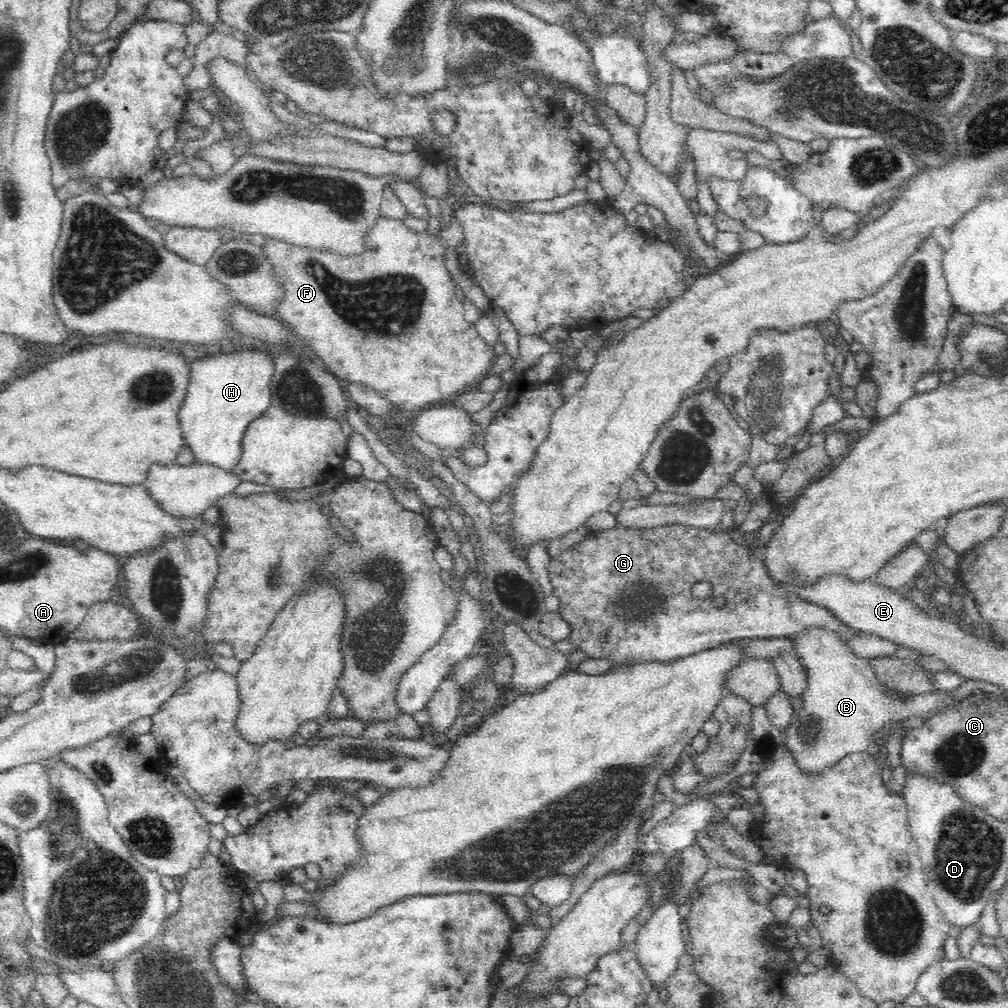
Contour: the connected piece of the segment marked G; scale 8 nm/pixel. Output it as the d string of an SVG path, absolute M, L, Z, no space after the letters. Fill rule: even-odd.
M672 524L657 528L616 525L611 530L591 530L584 540L551 558L548 571L553 595L560 599L560 616L572 629L566 640L590 658L603 658L622 666L670 662L726 641L794 637L813 629L834 631L846 642L859 635L826 607L802 600L786 587L778 586L770 579L760 552L737 544L730 534L716 534L710 529ZM700 581L713 584L713 594L726 600L724 606L714 606L712 598L701 601L692 597L690 590Z

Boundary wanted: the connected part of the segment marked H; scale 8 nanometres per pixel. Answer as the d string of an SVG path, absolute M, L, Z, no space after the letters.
M234 351L233 353L218 353L216 355L200 357L191 362L189 385L186 398L179 410L179 423L183 439L192 450L193 462L213 464L226 472L234 473L234 466L240 462L242 456L242 438L250 422L260 418L262 413L271 405L270 381L275 373L274 358L276 352L262 351Z

